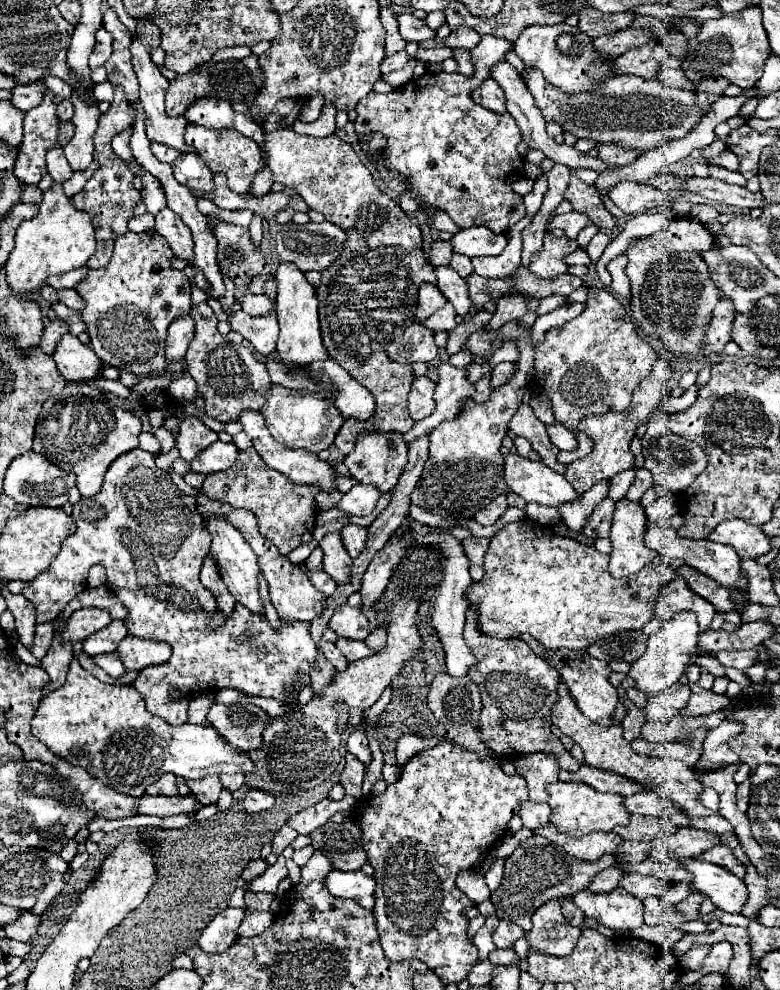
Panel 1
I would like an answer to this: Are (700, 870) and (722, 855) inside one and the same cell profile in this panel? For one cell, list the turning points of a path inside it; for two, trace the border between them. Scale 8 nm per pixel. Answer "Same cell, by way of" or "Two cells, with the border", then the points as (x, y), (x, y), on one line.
Two cells, with the border (699, 858), (718, 864), (720, 867), (725, 867), (728, 871), (732, 871), (734, 875), (740, 877), (740, 879), (743, 879)

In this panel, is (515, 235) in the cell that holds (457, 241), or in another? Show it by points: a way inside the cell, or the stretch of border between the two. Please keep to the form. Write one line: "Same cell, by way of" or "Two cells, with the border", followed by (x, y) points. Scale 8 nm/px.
Two cells, with the border (471, 258), (479, 256), (501, 255), (502, 251), (504, 251), (504, 249), (507, 247), (506, 235)

